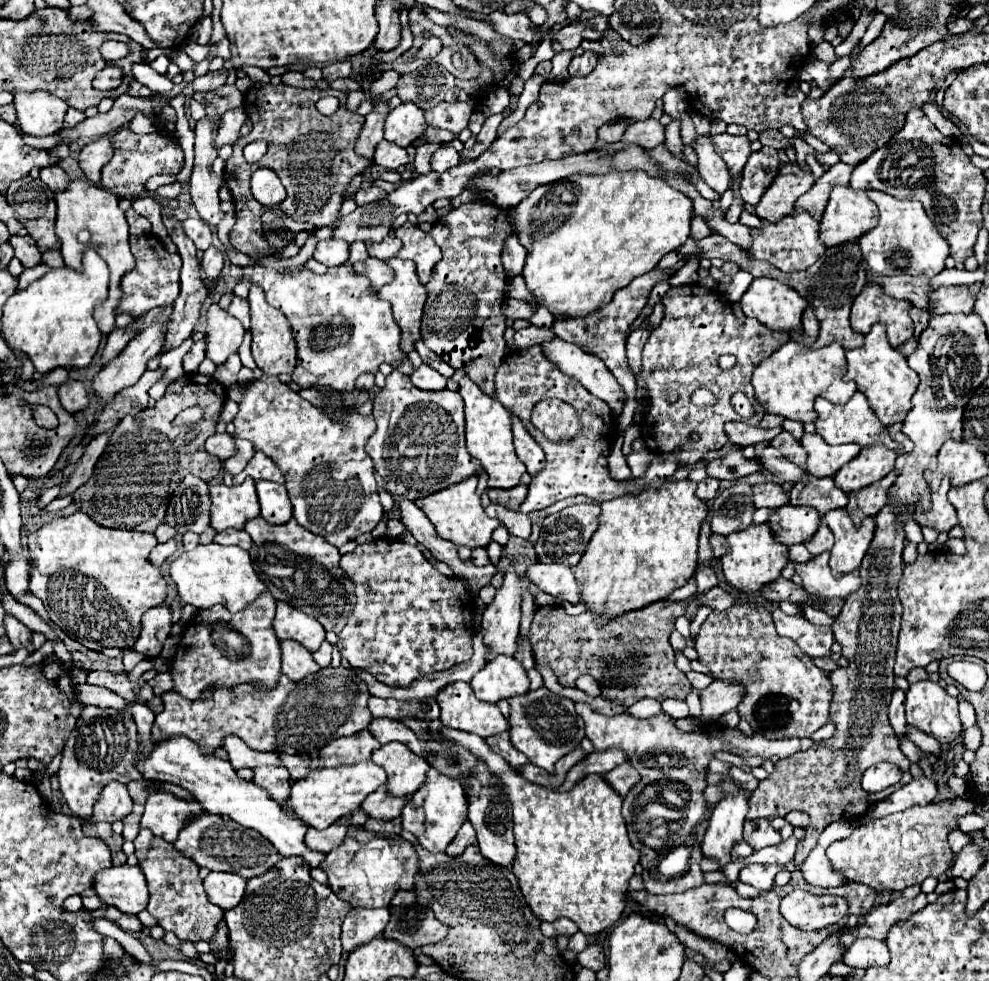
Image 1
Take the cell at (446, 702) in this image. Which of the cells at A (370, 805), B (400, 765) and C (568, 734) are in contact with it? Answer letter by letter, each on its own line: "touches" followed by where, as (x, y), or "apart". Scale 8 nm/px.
A: apart
B: apart
C: touches (508, 723)

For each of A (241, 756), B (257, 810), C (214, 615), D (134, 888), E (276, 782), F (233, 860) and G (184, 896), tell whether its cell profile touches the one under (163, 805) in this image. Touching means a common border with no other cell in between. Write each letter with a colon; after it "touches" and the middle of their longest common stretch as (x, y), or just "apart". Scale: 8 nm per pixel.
A: apart
B: touches (199, 804)
C: apart
D: apart
E: apart
F: touches (186, 824)
G: touches (157, 836)

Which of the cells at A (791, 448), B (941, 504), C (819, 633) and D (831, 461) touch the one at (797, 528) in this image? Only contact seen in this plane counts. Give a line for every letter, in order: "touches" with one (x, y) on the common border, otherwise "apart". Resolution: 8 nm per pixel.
A: apart
B: apart
C: apart
D: apart

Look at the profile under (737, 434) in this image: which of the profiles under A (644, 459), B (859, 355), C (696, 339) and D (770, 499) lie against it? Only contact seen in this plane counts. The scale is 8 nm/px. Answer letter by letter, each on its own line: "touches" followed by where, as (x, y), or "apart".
A: apart
B: apart
C: touches (725, 423)
D: apart

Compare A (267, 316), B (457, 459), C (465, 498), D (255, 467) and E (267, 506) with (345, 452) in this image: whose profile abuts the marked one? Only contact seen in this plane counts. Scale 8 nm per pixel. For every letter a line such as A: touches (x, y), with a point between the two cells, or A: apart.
A: touches (270, 375)
B: touches (367, 441)
C: apart
D: touches (273, 462)
E: touches (289, 499)

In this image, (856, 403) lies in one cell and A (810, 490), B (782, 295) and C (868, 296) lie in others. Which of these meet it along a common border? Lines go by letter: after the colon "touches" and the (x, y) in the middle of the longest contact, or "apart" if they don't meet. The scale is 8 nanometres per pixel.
A: apart
B: apart
C: apart

